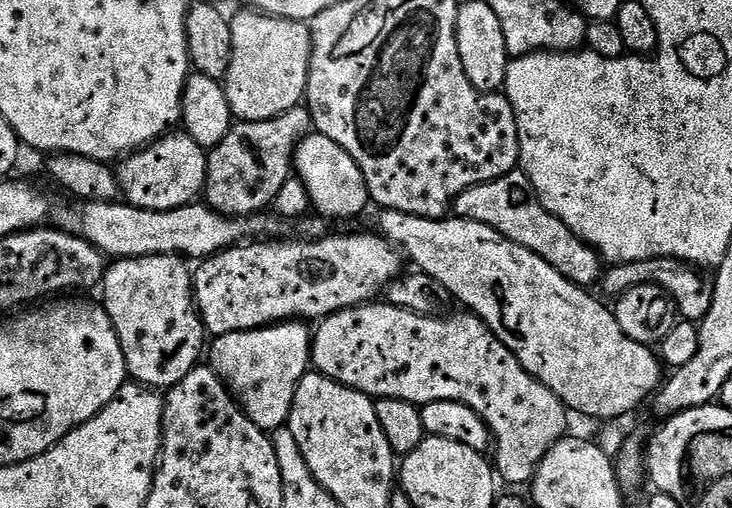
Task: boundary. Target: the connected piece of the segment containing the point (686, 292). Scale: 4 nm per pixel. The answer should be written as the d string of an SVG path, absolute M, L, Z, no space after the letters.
M642 258L642 262L626 262L625 264L611 265L601 275L598 281L598 288L605 292L605 294L603 293L605 297L612 296L611 298L618 298L622 294L634 290L634 286L654 286L656 284L662 290L666 290L666 294L672 299L672 303L676 305L676 311L680 320L699 322L706 318L706 314L710 310L710 302L712 301L713 281L709 277L707 280L704 276L707 275L703 271L697 270L684 260Z

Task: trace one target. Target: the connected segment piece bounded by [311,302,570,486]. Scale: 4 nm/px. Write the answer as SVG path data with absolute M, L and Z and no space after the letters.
M369 302L335 312L315 325L311 367L326 378L373 398L398 398L417 406L453 400L470 406L470 410L482 418L494 441L494 468L499 479L508 484L531 485L550 446L563 440L569 431L569 409L550 389L542 386L538 378L528 373L522 362L514 358L512 351L477 316L456 315L423 316L387 302Z

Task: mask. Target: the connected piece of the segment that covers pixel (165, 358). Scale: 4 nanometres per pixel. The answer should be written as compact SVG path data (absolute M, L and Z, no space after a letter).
M139 256L129 260L117 259L107 265L104 273L102 307L108 311L120 339L127 375L146 388L170 389L201 363L206 348L206 329L194 299L194 272L191 267L188 269L188 264L183 256Z

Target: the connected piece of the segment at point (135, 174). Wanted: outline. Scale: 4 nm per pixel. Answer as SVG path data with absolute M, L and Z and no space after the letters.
M173 130L153 144L121 159L118 164L120 191L123 199L142 210L174 210L201 199L208 152L183 130Z

